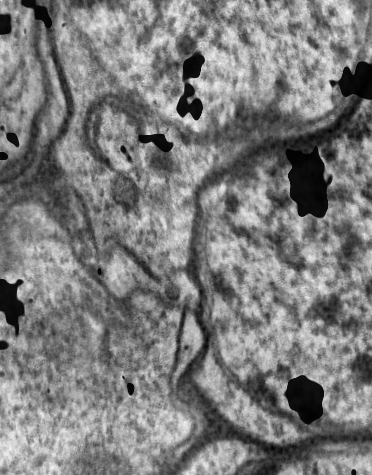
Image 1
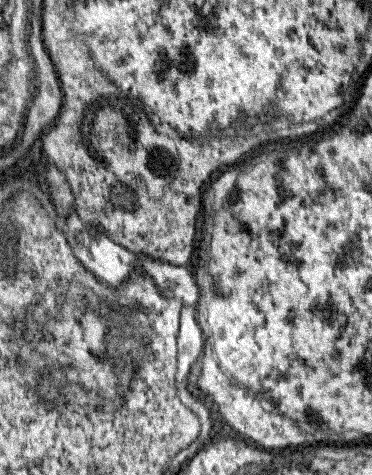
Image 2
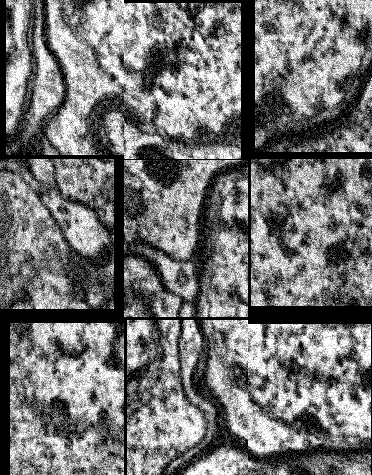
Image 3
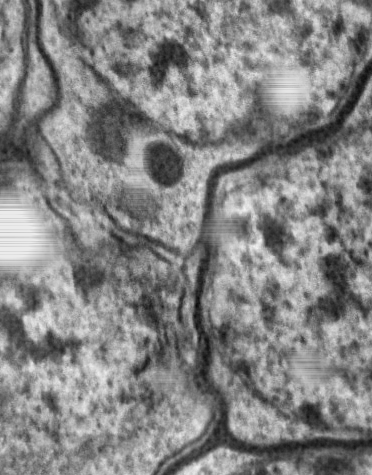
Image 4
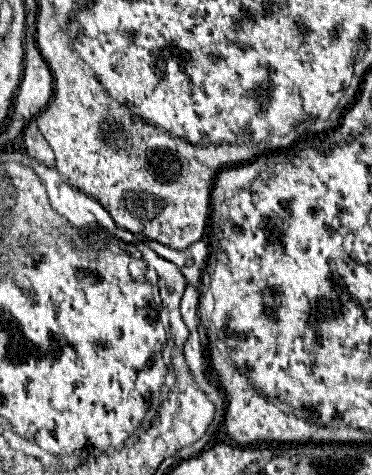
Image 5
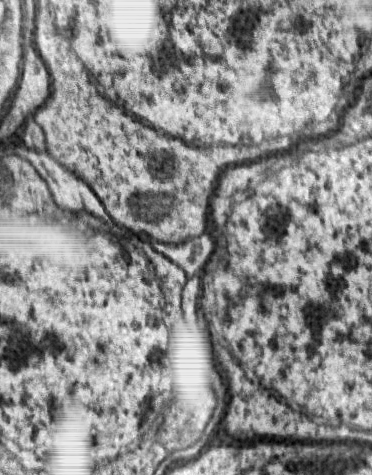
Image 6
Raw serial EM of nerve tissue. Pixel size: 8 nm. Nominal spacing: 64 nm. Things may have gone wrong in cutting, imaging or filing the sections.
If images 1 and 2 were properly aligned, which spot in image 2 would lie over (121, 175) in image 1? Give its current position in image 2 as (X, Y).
(117, 178)

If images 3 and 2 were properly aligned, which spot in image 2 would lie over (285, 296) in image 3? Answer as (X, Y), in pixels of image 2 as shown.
(282, 307)

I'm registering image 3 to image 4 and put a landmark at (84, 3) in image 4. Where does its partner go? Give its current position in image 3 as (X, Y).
(89, 0)

